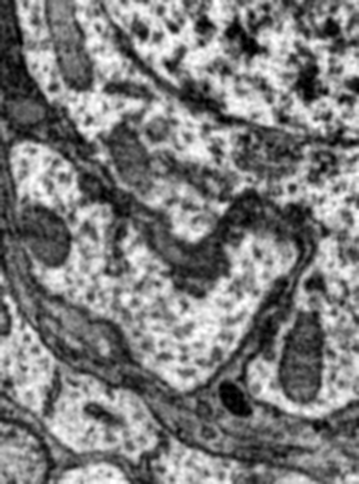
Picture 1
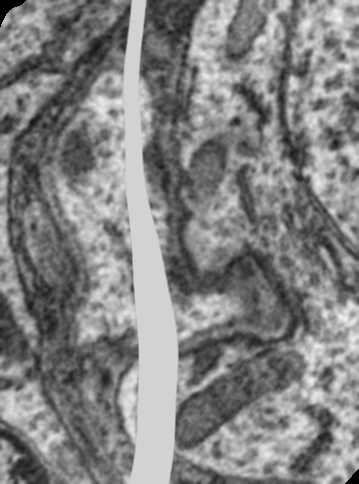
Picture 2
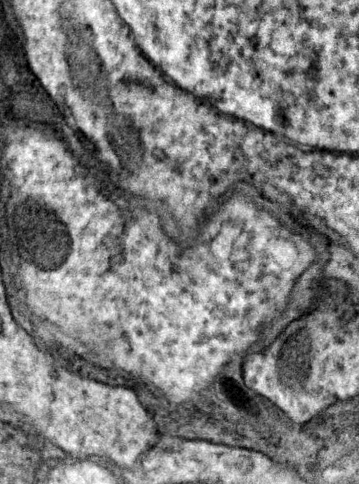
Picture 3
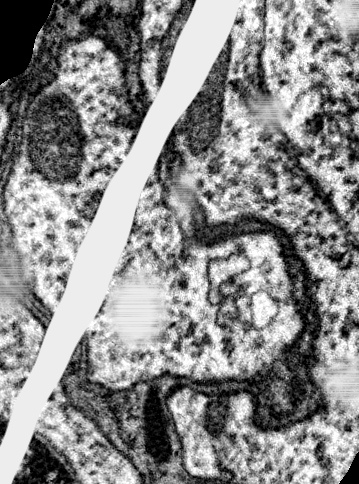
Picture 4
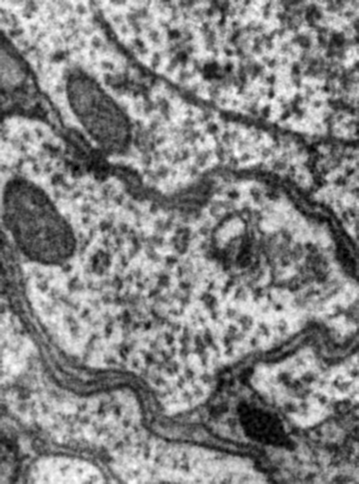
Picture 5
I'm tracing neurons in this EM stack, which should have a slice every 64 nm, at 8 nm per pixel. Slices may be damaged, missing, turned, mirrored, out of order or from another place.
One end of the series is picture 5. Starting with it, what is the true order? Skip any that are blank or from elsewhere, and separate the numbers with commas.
5, 4, 3, 1, 2

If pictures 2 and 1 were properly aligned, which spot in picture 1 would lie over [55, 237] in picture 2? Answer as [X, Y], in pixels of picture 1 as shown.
[81, 317]

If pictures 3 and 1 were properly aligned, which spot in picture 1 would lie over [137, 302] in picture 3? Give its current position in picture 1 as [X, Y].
[130, 303]

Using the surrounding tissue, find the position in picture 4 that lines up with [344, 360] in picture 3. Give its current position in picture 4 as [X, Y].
[256, 448]

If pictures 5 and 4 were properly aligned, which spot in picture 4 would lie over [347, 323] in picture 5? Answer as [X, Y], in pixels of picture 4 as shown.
[277, 411]

